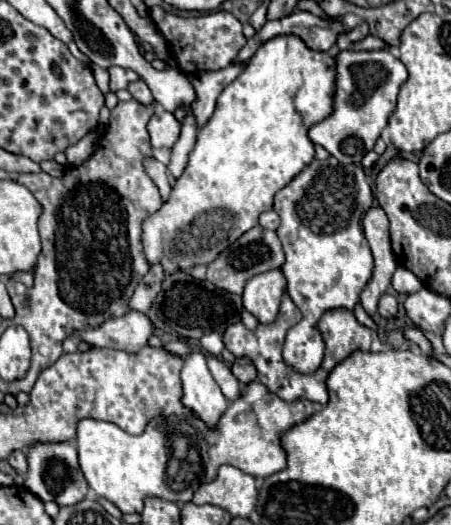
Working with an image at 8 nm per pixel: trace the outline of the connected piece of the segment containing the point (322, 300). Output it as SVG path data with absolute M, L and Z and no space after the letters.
M329 157L325 161L313 159L289 185L285 185L275 195L275 213L281 217L281 225L277 229L279 241L285 249L285 263L281 267L287 279L287 293L293 303L301 309L303 319L289 331L283 347L285 363L289 363L295 371L309 373L315 371L323 361L323 339L315 329L317 319L323 311L335 307L353 309L359 301L359 293L373 273L373 257L369 243L365 239L365 231L361 227L361 215L371 207L373 193L367 183L367 177L361 165L343 165L337 159Z

